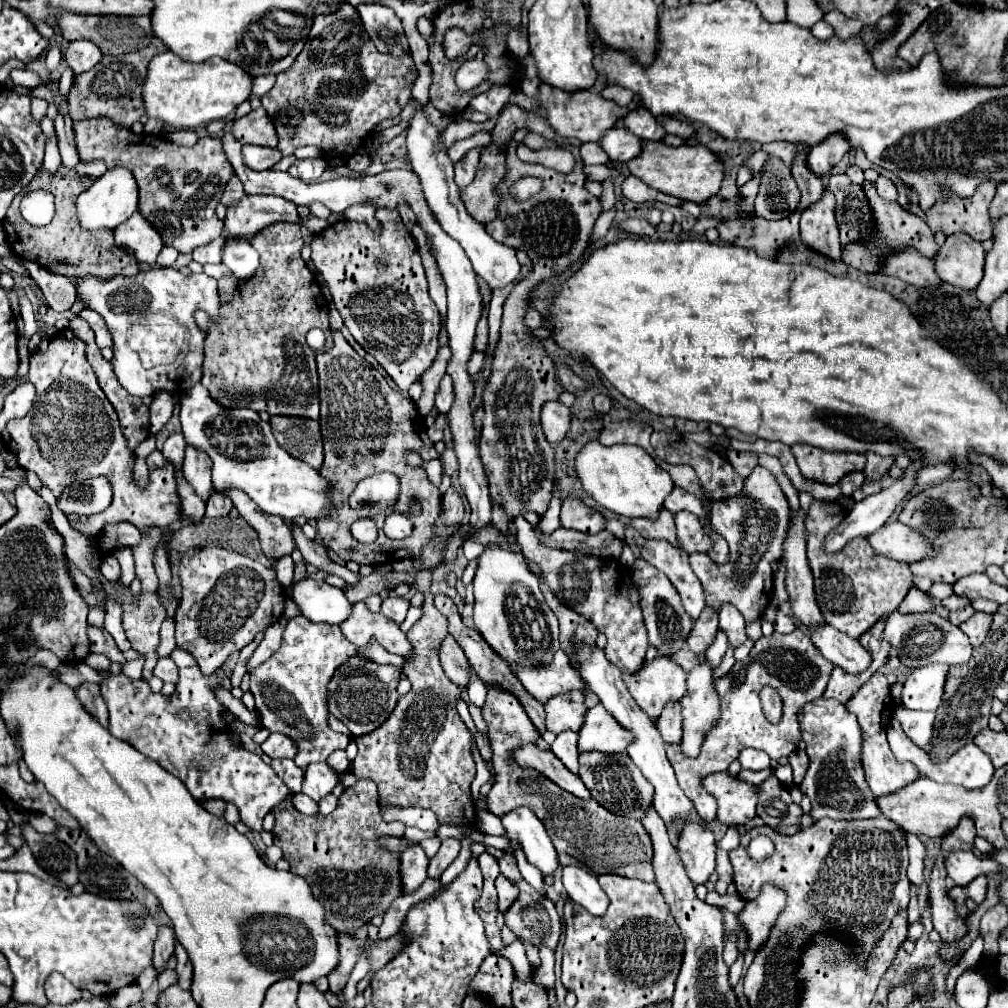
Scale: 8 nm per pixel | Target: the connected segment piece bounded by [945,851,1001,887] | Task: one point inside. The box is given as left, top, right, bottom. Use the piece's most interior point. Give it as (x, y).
(962, 866)

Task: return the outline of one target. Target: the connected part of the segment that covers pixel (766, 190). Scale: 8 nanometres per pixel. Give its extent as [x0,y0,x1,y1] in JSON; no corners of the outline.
[755,157,801,219]

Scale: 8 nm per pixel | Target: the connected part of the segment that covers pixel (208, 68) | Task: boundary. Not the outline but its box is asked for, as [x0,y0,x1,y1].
[143,51,251,129]

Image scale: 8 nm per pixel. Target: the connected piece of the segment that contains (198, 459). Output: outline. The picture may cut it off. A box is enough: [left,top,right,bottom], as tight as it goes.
[183,445,211,501]

